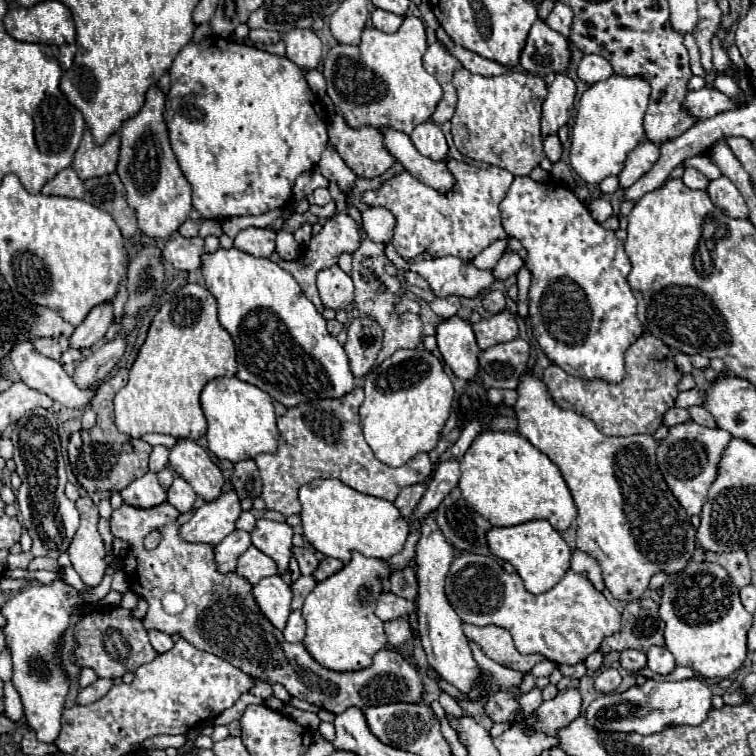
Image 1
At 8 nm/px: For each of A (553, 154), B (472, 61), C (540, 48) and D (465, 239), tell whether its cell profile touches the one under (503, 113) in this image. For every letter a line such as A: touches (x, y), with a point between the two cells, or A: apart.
A: touches (543, 148)
B: touches (483, 75)
C: touches (534, 73)
D: touches (492, 165)

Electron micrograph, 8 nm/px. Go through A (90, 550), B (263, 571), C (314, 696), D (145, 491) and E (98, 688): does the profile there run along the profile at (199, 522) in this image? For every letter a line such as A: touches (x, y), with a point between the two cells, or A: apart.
A: apart
B: apart
C: touches (193, 541)
D: apart
E: apart

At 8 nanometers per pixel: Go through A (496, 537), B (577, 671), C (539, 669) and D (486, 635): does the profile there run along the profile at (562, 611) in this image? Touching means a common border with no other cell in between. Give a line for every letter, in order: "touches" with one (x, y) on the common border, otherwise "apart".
A: touches (543, 591)
B: touches (571, 664)
C: touches (552, 661)
D: touches (510, 635)

